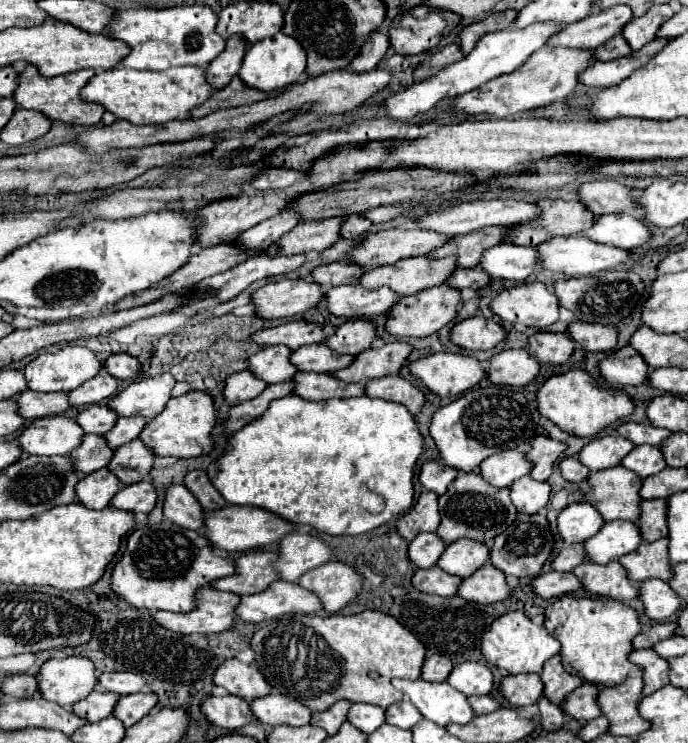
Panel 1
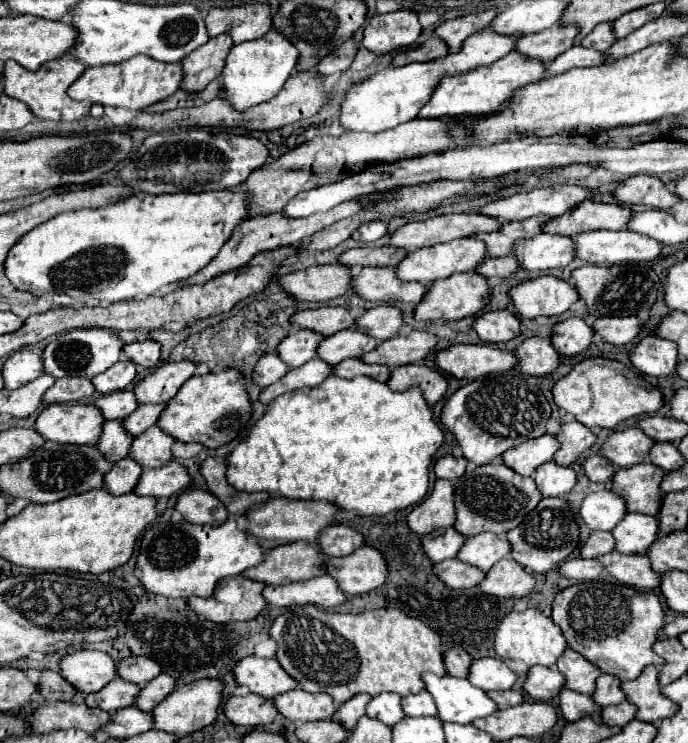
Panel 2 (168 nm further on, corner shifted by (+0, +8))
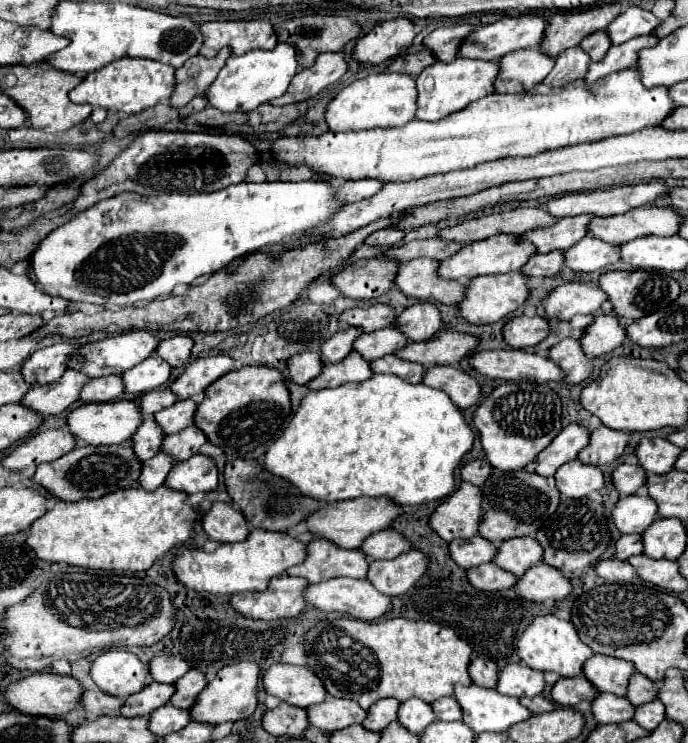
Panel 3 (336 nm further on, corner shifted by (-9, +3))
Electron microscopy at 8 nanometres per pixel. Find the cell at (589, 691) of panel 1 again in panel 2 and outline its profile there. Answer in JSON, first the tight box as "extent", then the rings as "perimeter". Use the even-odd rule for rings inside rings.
{"extent":[593,674,625,708],"perimeter":[[[601,674],[597,678],[597,690],[593,698],[603,708],[611,704],[621,704],[625,700],[625,692],[621,690],[621,680],[613,678],[613,674]]]}

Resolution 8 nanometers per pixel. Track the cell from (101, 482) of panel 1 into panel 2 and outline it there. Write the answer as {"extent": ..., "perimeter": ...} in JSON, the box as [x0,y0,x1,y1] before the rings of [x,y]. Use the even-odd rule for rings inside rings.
{"extent":[105,458,143,494],"perimeter":[[[131,458],[115,462],[111,472],[105,474],[105,490],[109,490],[111,494],[133,492],[141,478],[141,472],[143,472],[143,468],[137,462],[133,462]]]}

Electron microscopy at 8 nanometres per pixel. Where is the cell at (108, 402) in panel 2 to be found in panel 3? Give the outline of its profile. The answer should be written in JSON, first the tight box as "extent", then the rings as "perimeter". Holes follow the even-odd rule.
{"extent":[136,389,176,415],"perimeter":[[[156,389],[156,391],[144,393],[144,395],[136,401],[136,405],[138,405],[138,409],[140,409],[144,415],[152,415],[152,413],[156,413],[156,411],[160,411],[160,409],[170,407],[174,401],[176,401],[176,397],[172,395],[170,389]]]}

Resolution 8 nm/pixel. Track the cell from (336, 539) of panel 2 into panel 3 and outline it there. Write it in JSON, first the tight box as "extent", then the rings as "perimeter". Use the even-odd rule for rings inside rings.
{"extent":[360,529,410,559],"perimeter":[[[390,529],[372,533],[360,545],[360,551],[370,559],[394,559],[396,555],[400,555],[402,551],[408,551],[408,549],[410,549],[410,543],[406,543],[402,539],[402,535],[398,535],[396,531],[390,531]]]}

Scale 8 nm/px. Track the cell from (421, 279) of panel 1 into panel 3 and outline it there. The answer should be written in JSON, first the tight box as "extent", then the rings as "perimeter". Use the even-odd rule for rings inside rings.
{"extent":[436,235,534,281],"perimeter":[[[496,235],[496,237],[484,239],[484,241],[464,245],[452,257],[440,261],[436,273],[442,279],[466,281],[466,279],[480,277],[480,275],[500,275],[500,273],[518,271],[526,263],[526,259],[534,253],[534,247],[530,247],[530,243],[516,243],[516,239],[518,239],[516,235]]]}

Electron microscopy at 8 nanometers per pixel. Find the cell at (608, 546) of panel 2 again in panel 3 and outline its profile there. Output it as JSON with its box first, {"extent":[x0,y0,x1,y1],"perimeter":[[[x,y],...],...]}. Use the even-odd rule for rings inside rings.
{"extent":[614,535,642,559],"perimeter":[[[622,535],[616,543],[614,543],[614,557],[616,559],[628,559],[632,555],[642,553],[642,539],[640,535]]]}

